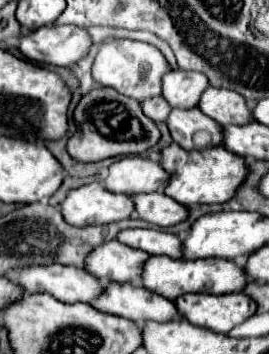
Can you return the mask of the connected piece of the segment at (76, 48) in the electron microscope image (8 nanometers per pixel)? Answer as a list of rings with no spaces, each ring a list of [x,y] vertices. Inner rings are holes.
[[[51,25],[25,31],[17,37],[17,49],[31,61],[71,67],[87,55],[91,39],[85,29],[75,25]]]

